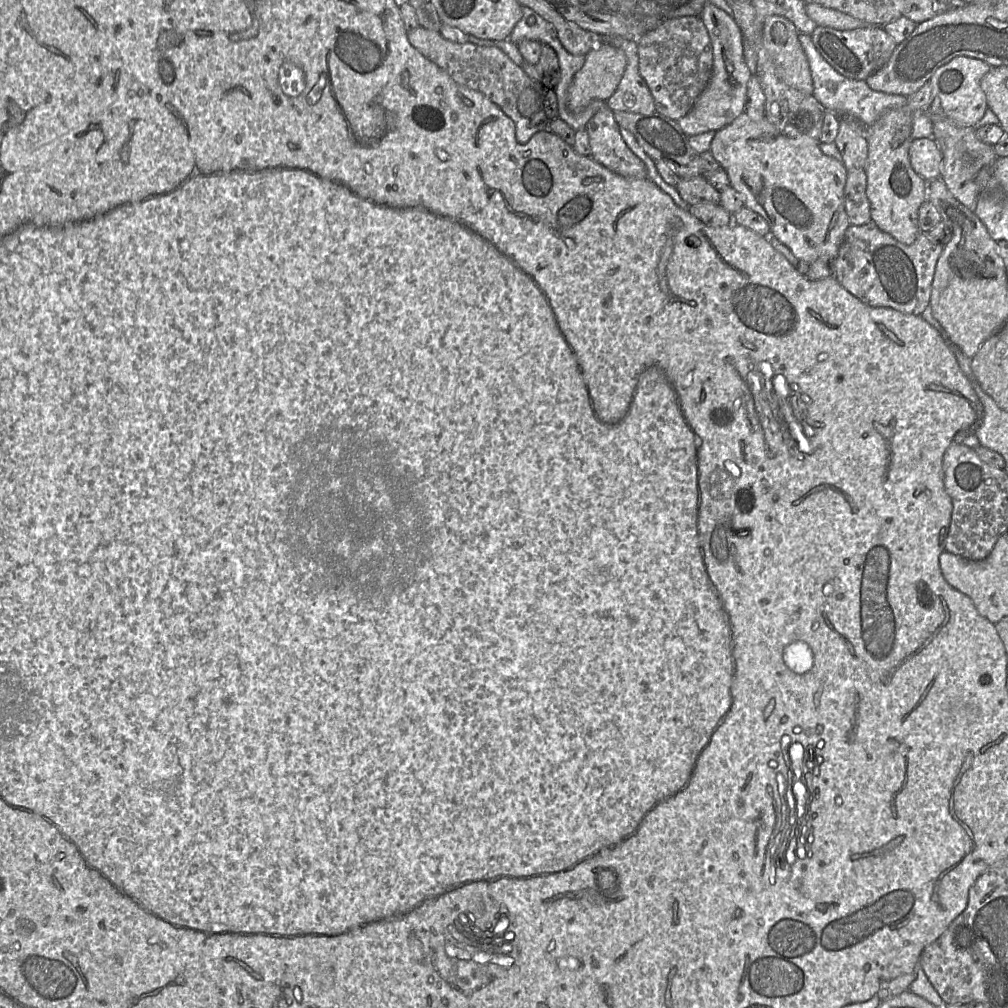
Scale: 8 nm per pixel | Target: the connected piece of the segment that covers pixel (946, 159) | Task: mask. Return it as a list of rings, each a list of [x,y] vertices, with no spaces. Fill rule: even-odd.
[[[946,121],[936,122],[933,129],[933,136],[942,152],[941,178],[944,181],[946,188],[956,200],[967,207],[970,211],[974,212],[978,199],[981,196],[981,189],[977,184],[978,173],[984,168],[992,168],[991,175],[993,176],[993,164],[998,158],[993,148],[994,145],[979,140],[976,136],[976,131],[973,129],[961,127]]]

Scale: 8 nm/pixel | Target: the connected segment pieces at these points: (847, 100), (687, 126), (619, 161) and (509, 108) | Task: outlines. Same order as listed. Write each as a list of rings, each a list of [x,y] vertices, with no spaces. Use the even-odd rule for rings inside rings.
[[[799,33],[799,42],[807,57],[813,81],[813,96],[824,108],[840,118],[849,118],[864,128],[872,126],[885,112],[905,106],[908,97],[872,90],[865,81],[849,79],[838,73],[817,51],[811,37]]]
[[[706,2],[699,15],[712,45],[713,69],[711,79],[690,112],[677,122],[688,137],[708,131],[719,131],[745,111],[748,83],[752,77],[744,59],[744,38],[731,15]]]
[[[604,105],[589,121],[591,158],[610,171],[628,179],[646,179],[644,162],[625,143],[614,112]]]
[[[419,26],[418,28],[414,29],[413,31],[410,31],[409,33],[407,33],[407,38],[408,38],[409,42],[410,42],[410,44],[417,51],[419,51],[425,58],[427,58],[428,60],[430,60],[431,62],[436,64],[440,69],[445,71],[457,84],[459,84],[459,85],[461,85],[463,87],[466,87],[468,89],[471,89],[471,90],[474,90],[474,91],[482,93],[491,102],[493,102],[495,105],[497,105],[502,110],[502,112],[514,122],[514,124],[515,124],[515,138],[516,138],[516,141],[518,143],[525,144],[536,133],[548,129],[550,119],[547,117],[546,112],[545,112],[545,89],[550,89],[550,88],[544,88],[539,83],[531,80],[526,75],[526,73],[523,71],[521,66],[518,66],[515,63],[513,63],[511,61],[511,59],[506,54],[504,54],[500,49],[498,49],[496,47],[477,46],[477,45],[474,45],[474,44],[471,44],[471,43],[459,44],[459,43],[450,42],[450,41],[444,39],[440,35],[439,31],[428,30],[428,29],[425,29],[425,28],[421,27],[421,26]]]

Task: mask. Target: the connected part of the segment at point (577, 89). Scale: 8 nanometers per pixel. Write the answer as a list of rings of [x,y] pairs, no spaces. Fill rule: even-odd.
[[[605,43],[591,50],[568,89],[568,109],[578,114],[594,101],[607,101],[617,90],[626,66],[625,53]]]

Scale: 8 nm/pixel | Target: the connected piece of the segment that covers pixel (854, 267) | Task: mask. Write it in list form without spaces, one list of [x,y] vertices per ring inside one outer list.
[[[870,221],[864,225],[850,225],[844,235],[837,256],[833,259],[834,277],[853,296],[872,307],[890,307],[909,315],[921,315],[930,303],[932,282],[943,246],[919,233],[914,243],[905,245]]]

